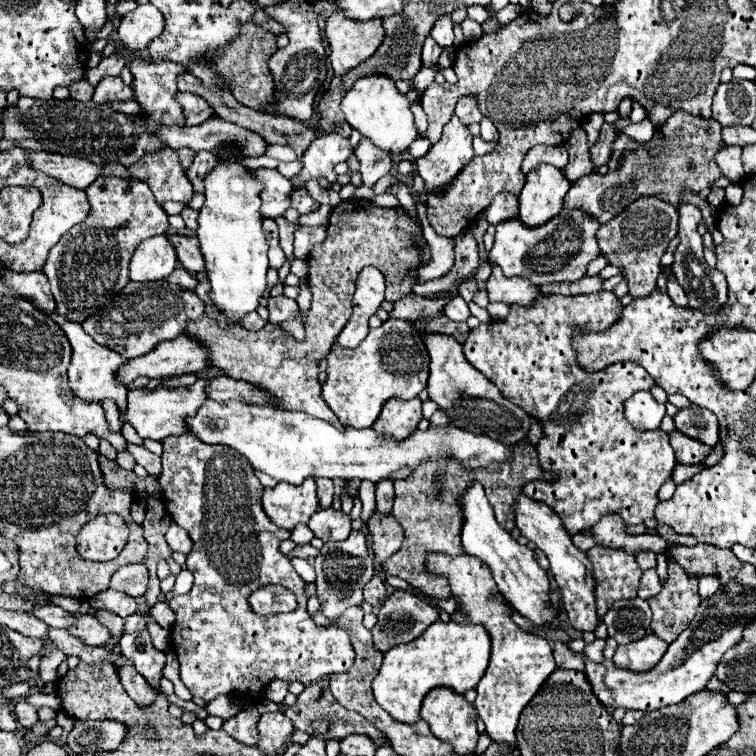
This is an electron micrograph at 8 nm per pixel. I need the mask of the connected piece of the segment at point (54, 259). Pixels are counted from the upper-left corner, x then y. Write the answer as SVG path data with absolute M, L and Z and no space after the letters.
M97 178L89 188L85 190L87 198L91 202L89 216L79 224L73 226L49 252L49 258L43 266L45 276L51 284L51 294L55 298L55 312L69 322L83 324L89 316L93 316L97 310L101 310L117 292L123 290L123 286L129 282L129 262L135 252L135 248L153 236L159 236L167 230L167 214L165 210L155 202L151 190L147 184L135 178Z

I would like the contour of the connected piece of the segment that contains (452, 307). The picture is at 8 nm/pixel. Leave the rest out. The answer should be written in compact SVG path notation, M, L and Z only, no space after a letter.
M459 294L453 296L453 298L447 302L447 306L445 306L445 314L447 314L447 318L453 320L453 322L465 322L465 320L471 316L467 302L465 302Z

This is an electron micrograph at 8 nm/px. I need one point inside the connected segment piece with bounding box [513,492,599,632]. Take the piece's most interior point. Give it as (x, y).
(537, 522)

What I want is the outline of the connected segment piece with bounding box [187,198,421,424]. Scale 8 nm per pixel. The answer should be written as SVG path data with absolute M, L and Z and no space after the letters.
M361 198L345 200L345 202L341 202L341 204L337 204L337 206L333 208L333 214L331 214L331 218L329 218L329 228L327 228L327 238L325 238L325 242L313 246L311 252L309 252L309 276L307 276L307 280L309 280L311 292L313 292L313 300L311 300L311 310L309 310L309 314L307 314L307 318L305 318L307 336L305 336L303 342L297 342L297 340L293 340L293 338L283 338L283 336L281 336L281 326L271 324L271 322L267 322L261 330L245 330L243 326L233 326L233 324L229 324L229 322L219 322L219 320L213 320L213 318L209 318L209 316L203 316L203 320L197 320L195 324L187 324L187 332L193 334L193 336L197 336L203 344L207 344L207 348L211 350L211 362L213 362L213 366L223 368L223 370L227 372L227 376L231 376L231 378L235 378L235 380L245 380L245 382L251 382L251 384L255 384L255 386L261 386L261 388L269 390L269 392L281 402L281 406L283 406L285 410L301 410L301 412L307 412L309 416L313 416L313 418L321 418L321 420L339 424L339 422L335 420L335 414L327 408L327 404L323 404L323 398L321 398L321 392L319 392L319 380L317 380L317 374L319 374L317 362L329 354L331 348L335 344L337 334L341 332L341 328L343 328L343 326L347 324L347 320L351 318L351 312L353 312L353 288L355 288L355 280L357 280L357 276L359 276L359 272L361 272L363 266L371 264L371 266L375 266L375 268L379 268L379 270L383 272L385 284L387 284L385 298L387 298L389 302L395 302L395 300L399 300L399 298L411 294L411 288L417 284L417 274L419 274L419 268L421 268L421 248L415 246L413 240L411 240L411 236L415 236L415 234L421 236L421 224L415 222L415 220L407 214L407 210L403 210L403 208L379 208L379 206L375 206L373 202L361 200Z

